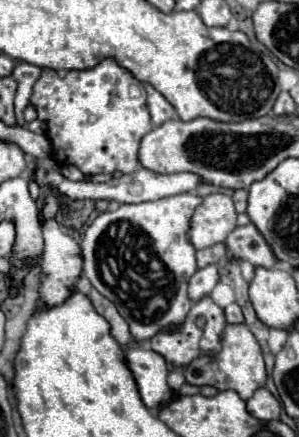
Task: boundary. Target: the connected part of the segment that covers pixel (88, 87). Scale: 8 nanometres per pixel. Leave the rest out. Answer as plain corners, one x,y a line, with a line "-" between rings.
107,58
99,62
91,70
71,70
61,80
55,70
45,68
41,78
37,80
31,96
31,104
37,106
37,114
43,122
47,122
47,136
55,150
55,160
59,160
61,166
73,164
85,174
101,174
101,172
115,172
131,174
139,166
137,162
137,150
141,138
153,128
151,116
145,104
145,88
143,84
131,76
125,68
117,66
115,60

